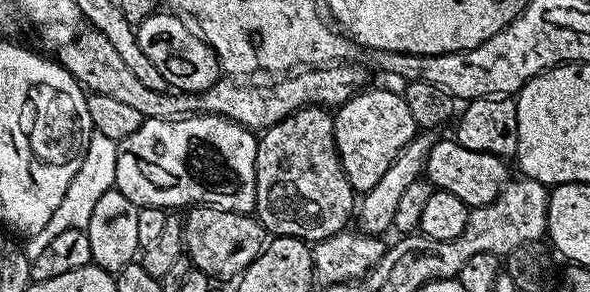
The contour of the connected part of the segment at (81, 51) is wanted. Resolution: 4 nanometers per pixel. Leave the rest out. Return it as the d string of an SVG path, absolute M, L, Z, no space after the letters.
M94 30L86 31L81 33L72 44L67 44L60 50L57 60L63 65L63 71L68 72L71 79L76 80L88 93L105 94L109 98L117 98L148 120L186 118L199 113L224 116L226 120L232 120L243 128L266 130L272 128L277 122L281 122L289 114L293 114L298 108L322 106L328 110L334 109L350 100L368 83L366 67L363 69L359 62L344 62L329 64L322 68L299 70L286 78L276 79L279 80L276 84L247 84L251 82L240 82L235 78L220 78L204 92L171 90L157 92L148 90L140 80L133 78L129 66L121 62L121 57L117 55L117 50L109 42L109 38L105 38L105 34Z

